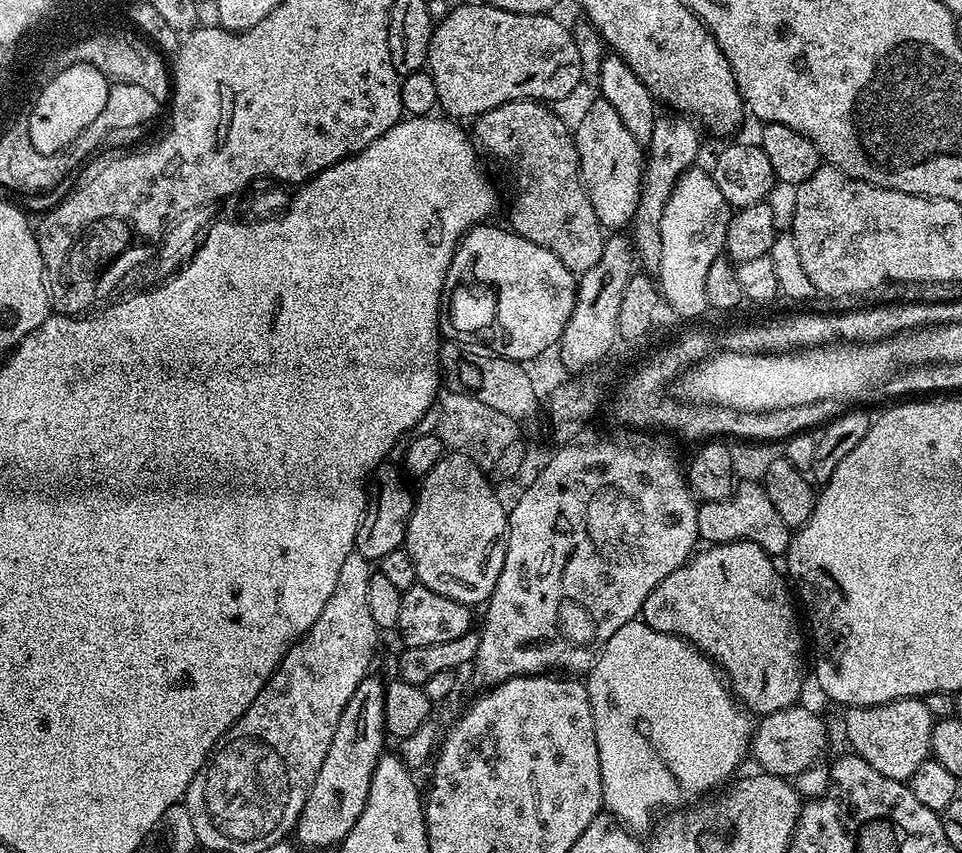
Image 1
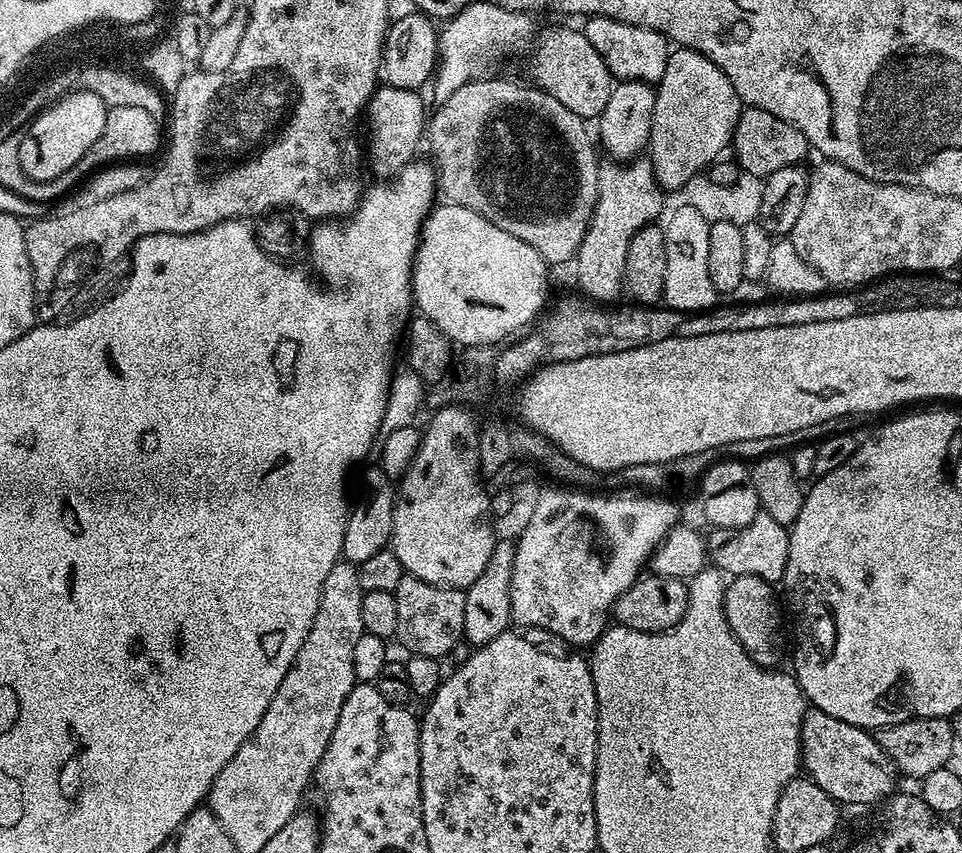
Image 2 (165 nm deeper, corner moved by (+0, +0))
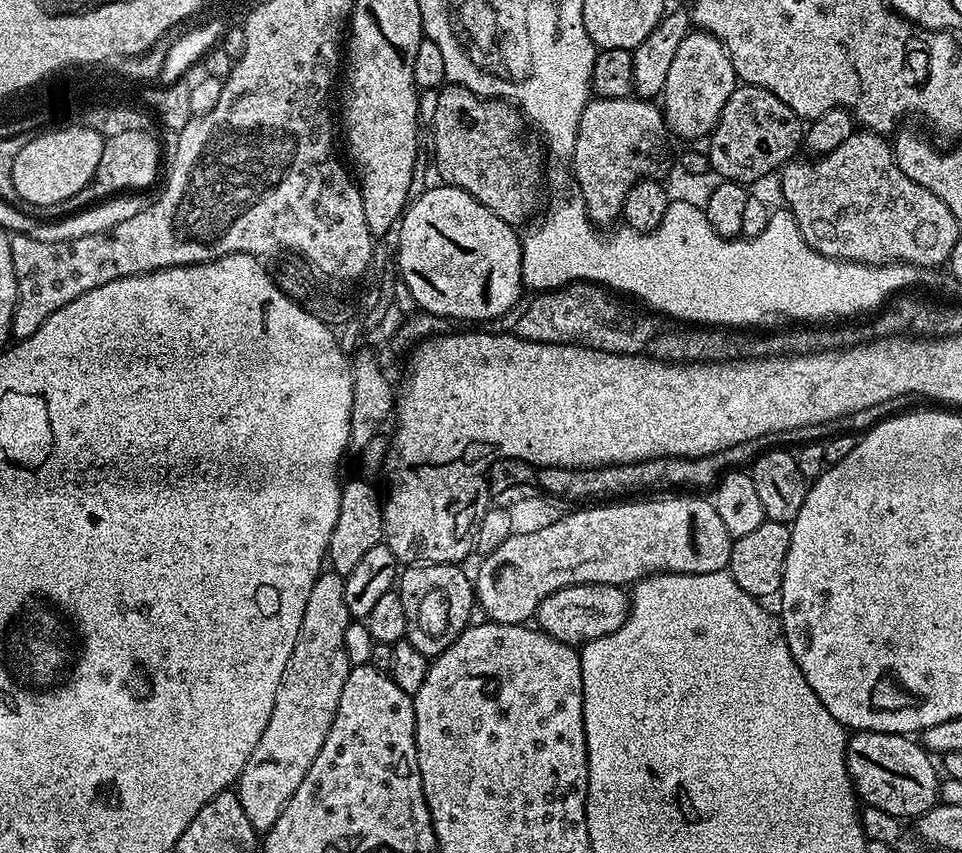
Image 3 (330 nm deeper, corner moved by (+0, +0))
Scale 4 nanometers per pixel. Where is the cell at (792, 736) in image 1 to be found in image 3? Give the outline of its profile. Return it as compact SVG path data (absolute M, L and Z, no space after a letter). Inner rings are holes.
M857 732L848 738L848 773L852 787L867 807L901 818L917 818L938 803L941 773L923 743L899 732Z

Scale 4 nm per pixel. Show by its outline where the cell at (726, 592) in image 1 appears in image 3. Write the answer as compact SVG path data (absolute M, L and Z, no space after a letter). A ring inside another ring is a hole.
M571 584L552 592L536 607L534 624L563 644L583 645L589 640L609 636L623 626L632 611L629 593L618 584Z

